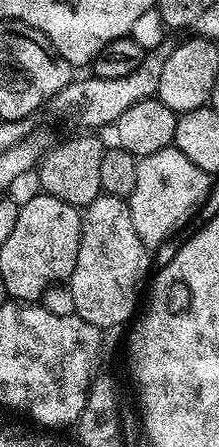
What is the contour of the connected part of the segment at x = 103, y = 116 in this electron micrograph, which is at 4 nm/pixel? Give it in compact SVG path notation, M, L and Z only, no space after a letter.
M159 42L155 47L148 49L143 55L141 65L129 76L121 76L117 80L105 80L94 76L86 76L80 80L72 80L68 86L61 88L57 96L53 96L49 103L49 111L55 118L64 118L72 122L83 132L99 132L102 126L110 127L125 112L125 108L133 108L146 98L154 98L159 93L159 81L161 80L161 68L165 68L165 60L169 56L172 43Z

